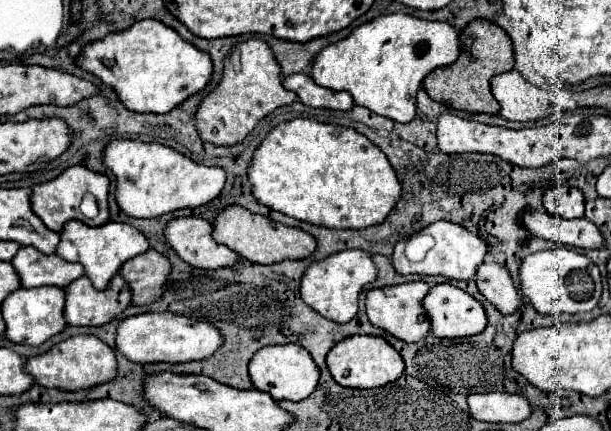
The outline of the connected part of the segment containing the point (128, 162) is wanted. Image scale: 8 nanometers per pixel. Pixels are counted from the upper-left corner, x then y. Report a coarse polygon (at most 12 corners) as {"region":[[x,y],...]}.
{"region":[[111,140],[103,164],[133,218],[219,196],[221,168],[157,142]]}

